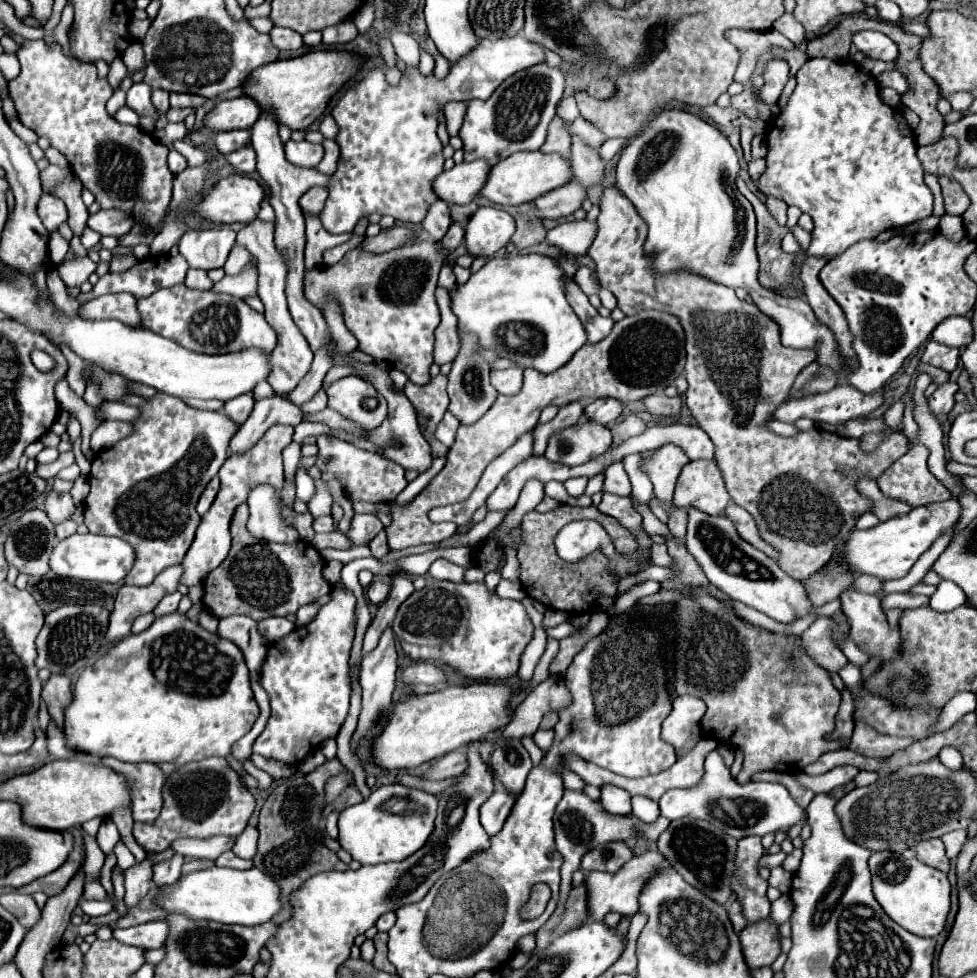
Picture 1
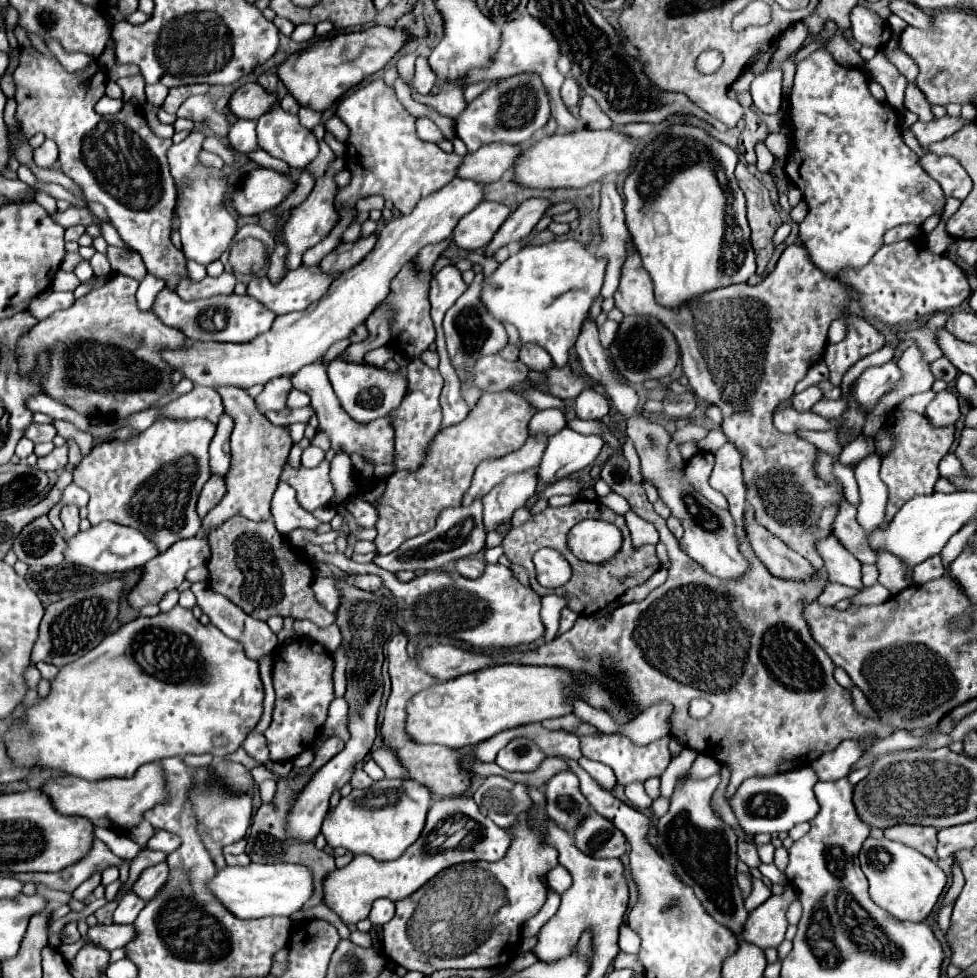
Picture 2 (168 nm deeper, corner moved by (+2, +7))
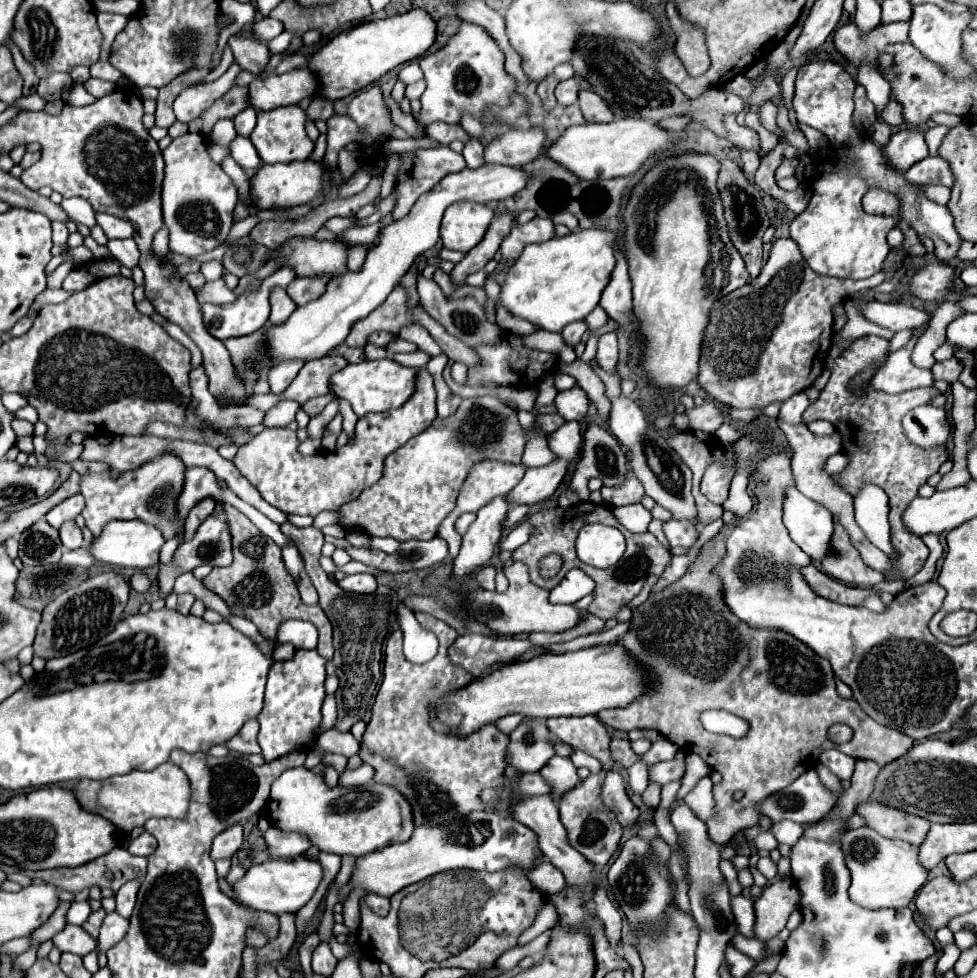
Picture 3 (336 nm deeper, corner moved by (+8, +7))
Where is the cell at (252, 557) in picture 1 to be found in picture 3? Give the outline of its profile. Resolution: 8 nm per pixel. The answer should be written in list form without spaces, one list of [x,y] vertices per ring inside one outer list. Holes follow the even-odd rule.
[[[224,504],[226,518],[232,528],[232,546],[234,546],[234,562],[228,568],[212,568],[212,572],[202,580],[202,584],[218,594],[230,608],[232,614],[252,620],[258,626],[258,632],[266,638],[276,642],[276,634],[282,622],[286,620],[308,620],[318,628],[318,652],[324,658],[332,658],[334,646],[332,646],[332,624],[326,618],[324,610],[320,606],[306,606],[300,600],[298,586],[294,578],[288,574],[280,548],[264,536],[242,512],[238,512],[234,506]]]

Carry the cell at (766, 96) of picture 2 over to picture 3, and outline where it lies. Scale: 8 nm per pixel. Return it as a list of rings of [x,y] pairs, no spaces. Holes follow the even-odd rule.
[[[764,102],[764,106],[760,108],[760,122],[766,130],[770,130],[772,134],[776,134],[778,130],[778,124],[776,124],[776,114],[778,114],[778,108],[774,102]]]

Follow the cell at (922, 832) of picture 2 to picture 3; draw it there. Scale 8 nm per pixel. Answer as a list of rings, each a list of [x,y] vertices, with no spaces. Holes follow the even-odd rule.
[[[874,800],[860,802],[856,806],[856,814],[860,814],[864,818],[866,826],[874,828],[880,836],[900,838],[914,846],[918,846],[920,840],[924,840],[924,836],[930,828],[928,820],[908,814],[904,810],[892,808],[892,806],[882,806],[880,802],[874,802]]]

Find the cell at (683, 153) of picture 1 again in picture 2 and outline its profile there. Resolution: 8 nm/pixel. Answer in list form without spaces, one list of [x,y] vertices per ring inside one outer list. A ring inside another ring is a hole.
[[[672,124],[642,148],[634,172],[626,176],[626,226],[642,256],[642,266],[654,282],[654,296],[664,306],[684,304],[702,292],[730,286],[734,282],[746,282],[756,272],[750,226],[746,220],[746,198],[734,178],[736,162],[738,154],[702,128]]]

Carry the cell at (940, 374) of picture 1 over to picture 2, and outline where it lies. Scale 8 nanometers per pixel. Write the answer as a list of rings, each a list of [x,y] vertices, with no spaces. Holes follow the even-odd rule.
[[[944,356],[930,364],[930,372],[934,374],[936,380],[944,380],[944,382],[952,382],[958,376],[956,366],[948,358],[944,358]]]

